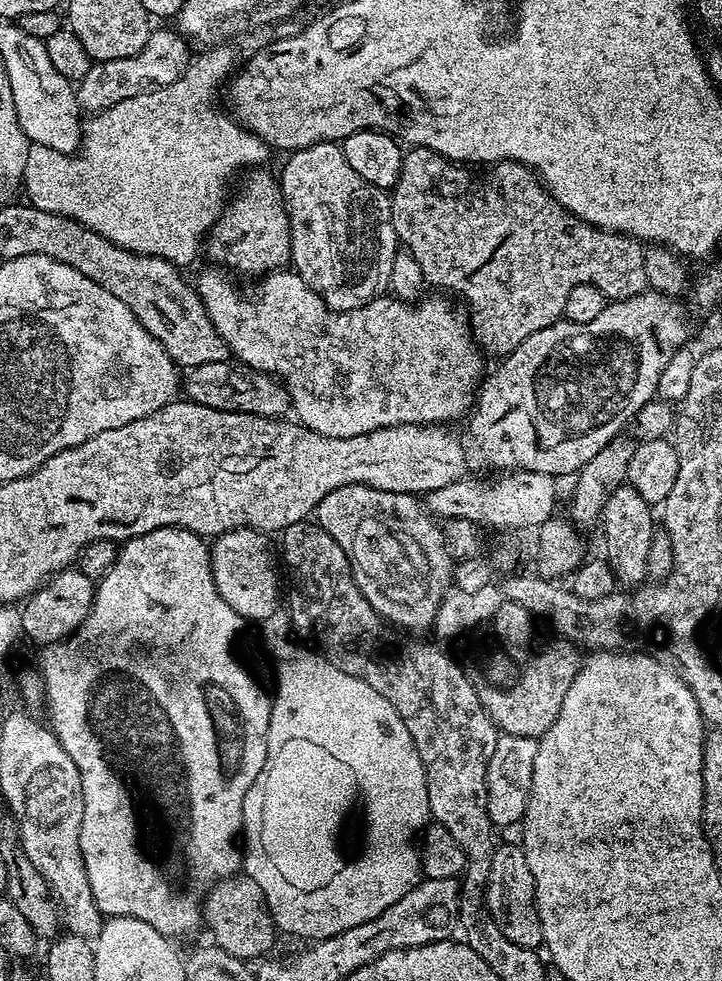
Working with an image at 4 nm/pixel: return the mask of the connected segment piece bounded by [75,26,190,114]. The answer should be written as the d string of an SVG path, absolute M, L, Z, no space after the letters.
M153 27L150 38L146 38L146 46L138 50L138 54L130 54L130 58L114 58L93 63L92 69L76 85L76 101L85 113L95 114L114 106L118 102L126 102L126 98L134 98L134 94L146 94L150 90L158 90L162 86L170 86L170 82L178 82L181 74L188 69L190 52L188 56L189 41L180 32L171 28Z

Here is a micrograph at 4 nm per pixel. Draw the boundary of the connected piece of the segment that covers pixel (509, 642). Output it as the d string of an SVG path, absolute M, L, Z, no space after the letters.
M505 602L498 611L479 629L480 640L472 644L472 652L476 656L488 656L485 660L472 660L466 664L466 671L486 714L490 714L497 729L505 736L543 736L550 726L554 726L554 718L558 718L558 710L562 710L562 698L566 698L566 690L570 690L570 682L574 682L580 673L582 663L581 649L563 638L543 636L536 629L537 617L527 612L522 606Z

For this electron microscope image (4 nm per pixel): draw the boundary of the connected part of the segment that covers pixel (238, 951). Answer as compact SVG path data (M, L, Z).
M243 874L228 876L205 893L204 900L205 927L209 928L214 940L213 943L228 954L238 957L245 962L252 958L261 959L274 944L276 927L265 906L264 895L258 884Z

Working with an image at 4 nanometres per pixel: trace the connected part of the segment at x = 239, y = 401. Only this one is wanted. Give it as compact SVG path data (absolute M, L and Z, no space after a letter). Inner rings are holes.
M209 362L191 369L183 377L182 392L195 404L210 406L227 412L245 412L255 416L284 418L289 415L292 398L287 383L281 382L269 372L254 370L249 364L239 362Z

